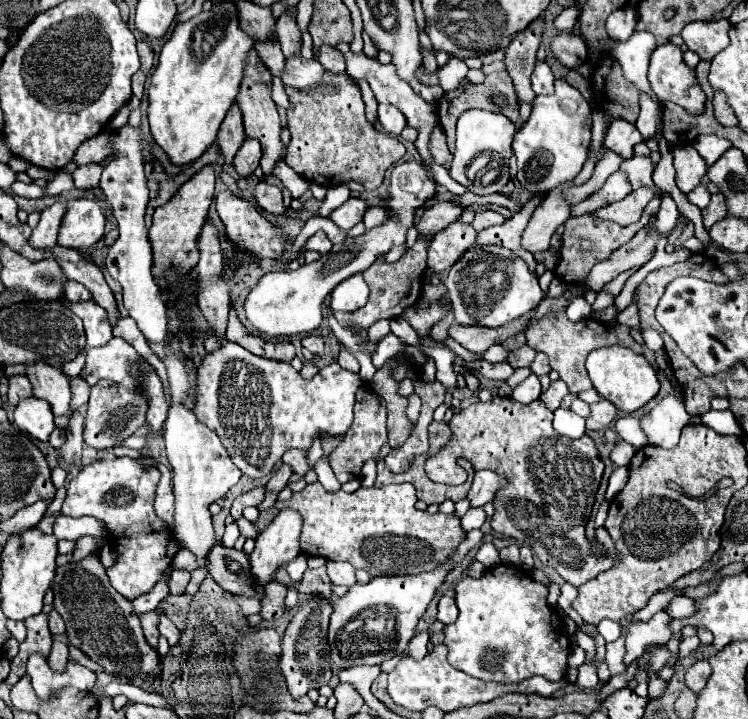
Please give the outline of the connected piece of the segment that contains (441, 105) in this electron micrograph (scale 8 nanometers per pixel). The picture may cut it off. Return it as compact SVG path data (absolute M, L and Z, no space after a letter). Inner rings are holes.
M499 71L499 73L491 73L485 77L483 83L475 85L467 79L461 81L461 85L453 91L445 91L445 95L437 101L437 117L439 117L439 125L443 127L445 135L447 135L447 145L451 151L455 151L455 123L459 119L461 113L469 111L469 109L483 109L483 111L493 111L493 113L501 113L505 115L509 121L519 121L519 105L517 105L517 95L513 89L513 83L507 75L507 71Z

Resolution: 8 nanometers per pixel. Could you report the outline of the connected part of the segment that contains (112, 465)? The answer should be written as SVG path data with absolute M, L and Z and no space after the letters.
M119 457L95 461L83 467L79 475L71 479L61 509L69 517L89 515L105 523L109 539L117 549L117 559L107 569L107 575L111 585L129 601L149 593L171 567L171 561L179 551L179 543L173 539L169 525L153 509L159 479L159 469L145 469L137 459Z

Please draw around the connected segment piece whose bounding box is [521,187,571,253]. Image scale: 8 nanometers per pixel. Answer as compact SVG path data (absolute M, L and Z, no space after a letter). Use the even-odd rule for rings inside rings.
M563 187L551 189L547 199L533 211L523 233L521 245L531 253L543 253L549 247L551 235L571 217L571 203L565 199Z

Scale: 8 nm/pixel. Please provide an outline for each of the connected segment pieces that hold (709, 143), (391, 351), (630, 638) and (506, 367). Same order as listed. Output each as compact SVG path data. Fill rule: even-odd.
M701 135L693 141L693 147L699 151L699 155L711 167L719 159L719 155L731 147L731 143L727 139L717 137L717 135Z
M390 332L378 341L377 349L371 357L374 367L377 370L380 369L388 359L394 357L400 351L401 340Z
M665 611L653 615L651 621L647 623L641 623L641 621L631 623L629 619L623 619L621 631L625 635L625 647L627 647L623 663L631 665L649 643L667 643L673 635L671 621L673 617L669 617Z
M456 355L454 364L459 366L469 365L471 369L479 371L479 373L491 380L506 381L515 371L515 369L508 363L507 360L498 364L490 364L481 360L466 362Z

